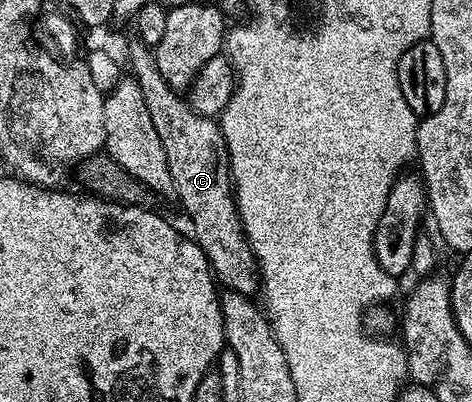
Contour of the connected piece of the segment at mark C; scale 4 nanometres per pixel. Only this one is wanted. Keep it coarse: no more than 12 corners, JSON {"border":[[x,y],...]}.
{"border":[[130,41],[191,236],[225,289],[256,294],[220,124]]}

